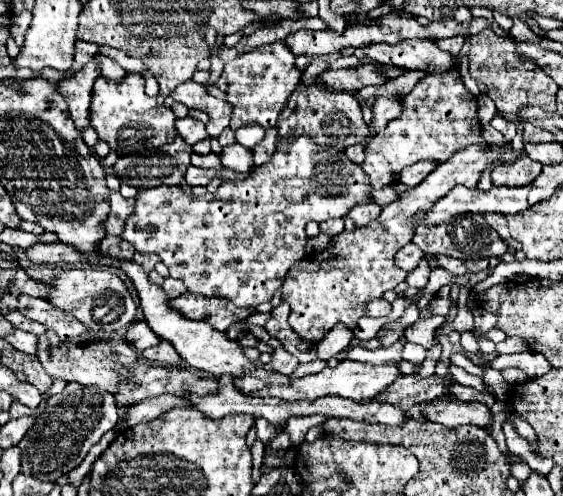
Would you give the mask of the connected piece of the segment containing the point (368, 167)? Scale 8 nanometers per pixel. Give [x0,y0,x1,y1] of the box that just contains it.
[361,69,481,189]

